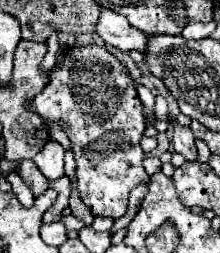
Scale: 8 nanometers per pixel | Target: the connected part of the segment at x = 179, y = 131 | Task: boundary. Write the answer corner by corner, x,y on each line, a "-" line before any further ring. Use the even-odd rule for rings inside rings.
171,113
167,115
169,117
169,123
173,123
173,127
175,127
175,133
173,133
173,149
177,151
177,153
181,153
185,159
189,159
189,161
195,161
195,157
197,157
197,149
195,149
195,141
191,139
191,129
189,127
181,127
173,117
171,117

